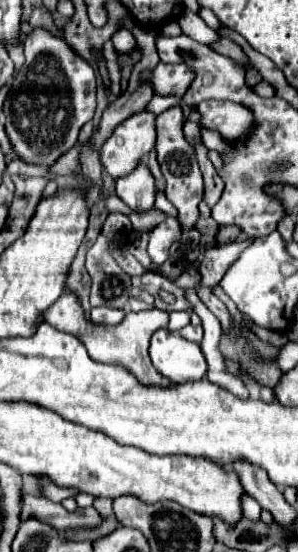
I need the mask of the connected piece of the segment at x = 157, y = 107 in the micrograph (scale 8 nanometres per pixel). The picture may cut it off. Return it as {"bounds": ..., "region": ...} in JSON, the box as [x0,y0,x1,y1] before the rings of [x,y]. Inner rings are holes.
{"bounds":[145,94,181,115],"region":[[[155,94],[145,109],[153,112],[155,115],[159,115],[170,107],[178,105],[181,99],[181,96],[161,96]]]}

